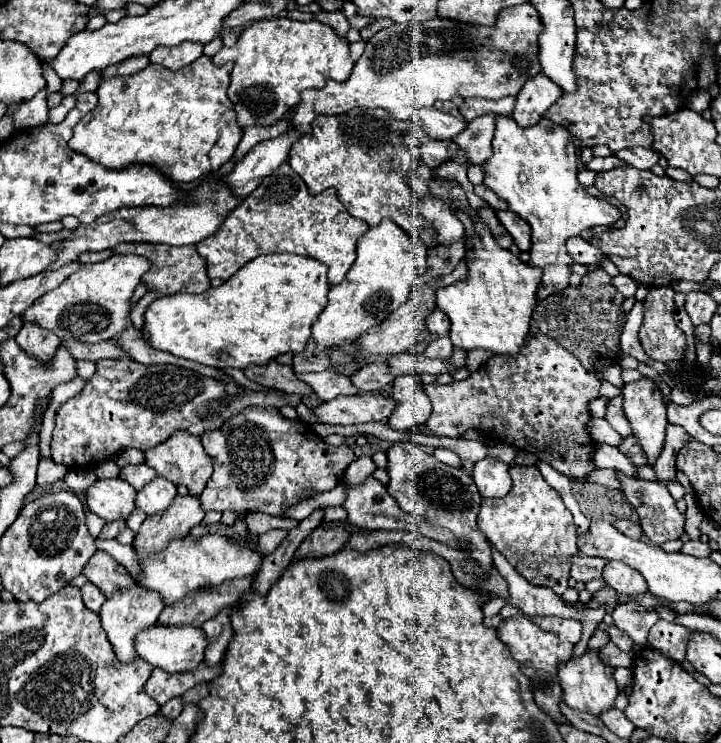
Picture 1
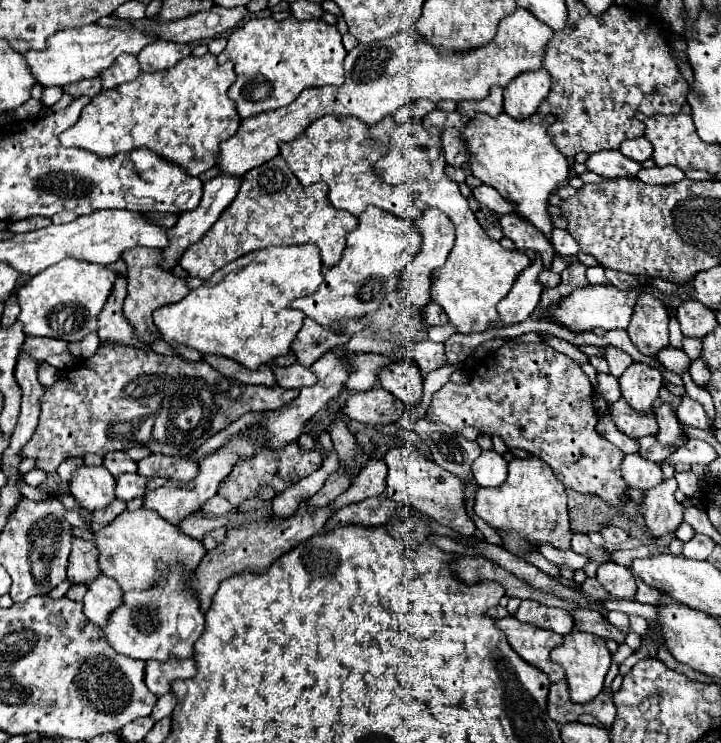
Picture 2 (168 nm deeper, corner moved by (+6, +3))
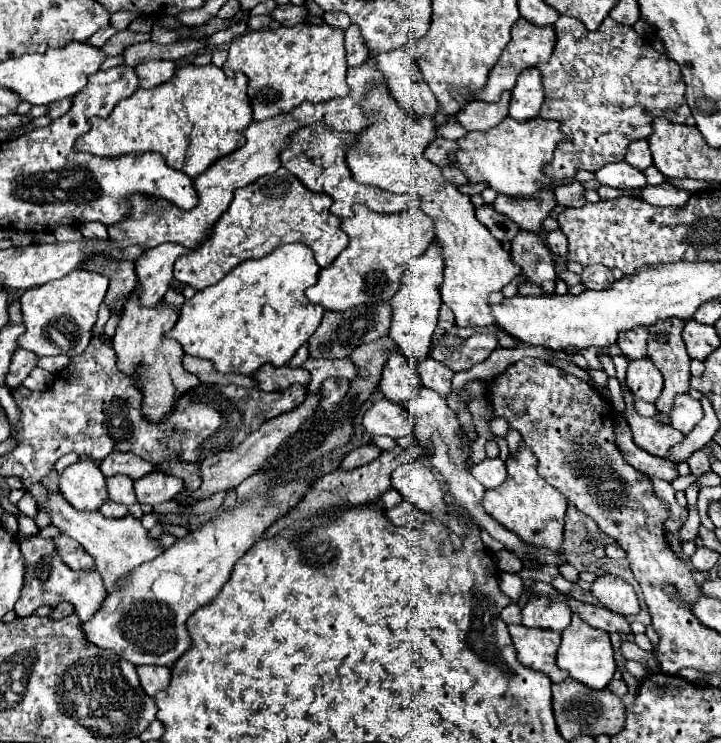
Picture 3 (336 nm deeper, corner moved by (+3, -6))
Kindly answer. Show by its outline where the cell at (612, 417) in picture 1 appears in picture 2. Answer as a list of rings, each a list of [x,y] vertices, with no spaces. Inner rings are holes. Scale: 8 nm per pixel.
[[[619,398],[611,406],[611,412],[613,412],[613,420],[615,420],[617,428],[631,438],[643,438],[643,436],[657,434],[655,414],[653,412],[637,412],[637,410],[629,408],[625,398]]]

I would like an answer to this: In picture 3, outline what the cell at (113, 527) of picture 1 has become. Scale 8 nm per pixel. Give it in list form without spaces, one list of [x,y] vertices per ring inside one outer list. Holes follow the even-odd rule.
[[[106,501],[102,507],[100,507],[100,513],[104,517],[112,517],[112,519],[120,519],[124,515],[128,515],[128,507],[120,505],[120,503],[114,503],[114,501]]]

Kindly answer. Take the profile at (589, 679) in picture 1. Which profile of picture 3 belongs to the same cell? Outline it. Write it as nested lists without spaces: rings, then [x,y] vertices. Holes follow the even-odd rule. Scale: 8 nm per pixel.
[[[578,615],[572,617],[570,627],[562,633],[562,645],[558,649],[556,661],[558,661],[558,667],[566,669],[572,679],[580,681],[582,685],[586,685],[590,689],[606,689],[606,685],[610,683],[610,679],[616,671],[614,649],[612,649],[608,633],[604,633],[600,629],[592,629]]]

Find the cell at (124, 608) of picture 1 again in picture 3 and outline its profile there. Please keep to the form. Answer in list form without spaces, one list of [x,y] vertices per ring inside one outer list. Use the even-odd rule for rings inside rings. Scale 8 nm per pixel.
[[[32,535],[32,537],[20,537],[18,543],[20,543],[20,551],[22,551],[24,565],[26,565],[24,589],[22,589],[20,599],[14,605],[14,611],[18,617],[28,617],[42,605],[58,605],[62,601],[74,603],[80,621],[88,621],[88,617],[92,617],[92,613],[100,609],[108,591],[96,571],[76,573],[68,569],[68,565],[60,561],[60,555],[56,553],[56,545],[52,539],[42,539],[40,535]]]

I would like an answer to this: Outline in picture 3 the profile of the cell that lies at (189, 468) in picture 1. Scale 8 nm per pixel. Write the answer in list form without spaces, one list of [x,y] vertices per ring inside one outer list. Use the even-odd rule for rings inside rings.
[[[148,473],[146,477],[134,481],[134,489],[138,495],[138,503],[156,505],[162,501],[170,501],[184,489],[184,481],[166,473]]]

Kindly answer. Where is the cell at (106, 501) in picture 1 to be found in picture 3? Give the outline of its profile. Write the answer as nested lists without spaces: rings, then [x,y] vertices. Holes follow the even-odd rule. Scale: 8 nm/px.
[[[90,459],[70,465],[60,475],[60,493],[78,511],[98,511],[108,501],[106,491],[106,477]]]

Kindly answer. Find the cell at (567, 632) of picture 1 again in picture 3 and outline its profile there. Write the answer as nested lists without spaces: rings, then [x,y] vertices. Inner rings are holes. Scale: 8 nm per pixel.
[[[530,597],[526,607],[522,609],[522,625],[550,629],[556,633],[564,633],[570,625],[572,613],[564,601],[554,601],[550,597]]]

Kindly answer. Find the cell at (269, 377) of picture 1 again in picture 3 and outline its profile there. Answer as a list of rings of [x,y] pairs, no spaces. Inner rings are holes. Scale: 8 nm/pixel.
[[[186,355],[184,357],[184,367],[194,373],[200,381],[204,383],[210,383],[210,385],[240,385],[240,387],[256,387],[256,381],[252,381],[252,377],[244,377],[244,375],[234,375],[234,373],[228,373],[228,375],[222,375],[214,369],[212,361],[208,359],[200,359],[200,357],[192,357],[192,355]]]

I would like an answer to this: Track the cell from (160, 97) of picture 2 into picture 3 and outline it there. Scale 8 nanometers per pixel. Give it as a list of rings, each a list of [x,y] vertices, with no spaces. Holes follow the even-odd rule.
[[[184,65],[176,71],[176,75],[158,87],[152,89],[136,89],[134,95],[128,99],[122,99],[114,111],[102,119],[102,117],[90,117],[90,131],[76,139],[74,151],[86,151],[98,157],[120,157],[126,153],[138,153],[138,151],[154,151],[160,153],[166,163],[172,169],[184,171],[192,179],[202,175],[214,161],[220,157],[232,153],[232,149],[238,149],[244,145],[242,131],[252,121],[252,109],[246,97],[246,85],[248,79],[244,73],[236,73],[234,77],[226,77],[224,71],[216,65]]]

